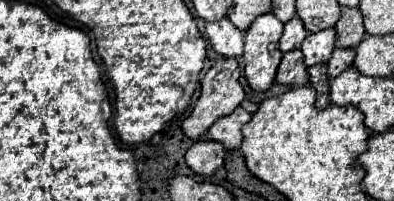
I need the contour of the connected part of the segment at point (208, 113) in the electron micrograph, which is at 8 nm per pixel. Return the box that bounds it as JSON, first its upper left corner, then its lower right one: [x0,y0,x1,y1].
[182,59,244,141]

